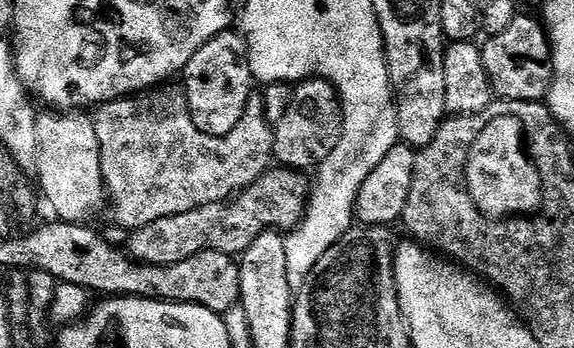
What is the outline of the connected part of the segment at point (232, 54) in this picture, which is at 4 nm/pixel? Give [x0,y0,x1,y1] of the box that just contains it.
[184,30,256,136]

